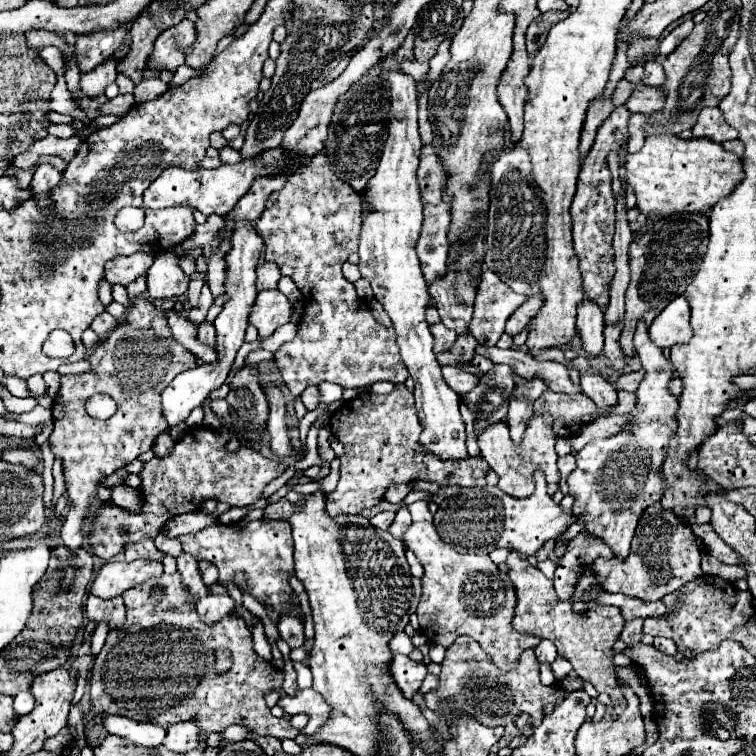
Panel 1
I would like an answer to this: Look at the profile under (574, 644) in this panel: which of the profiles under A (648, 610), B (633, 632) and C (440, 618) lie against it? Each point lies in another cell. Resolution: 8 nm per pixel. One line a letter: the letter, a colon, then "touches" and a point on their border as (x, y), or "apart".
A: touches (613, 605)
B: touches (621, 629)
C: touches (514, 611)

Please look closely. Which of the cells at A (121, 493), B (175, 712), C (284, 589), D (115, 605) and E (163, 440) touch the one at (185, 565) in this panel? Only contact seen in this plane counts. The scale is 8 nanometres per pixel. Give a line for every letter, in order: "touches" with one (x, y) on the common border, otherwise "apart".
A: apart
B: touches (186, 585)
C: touches (191, 555)
D: apart
E: apart

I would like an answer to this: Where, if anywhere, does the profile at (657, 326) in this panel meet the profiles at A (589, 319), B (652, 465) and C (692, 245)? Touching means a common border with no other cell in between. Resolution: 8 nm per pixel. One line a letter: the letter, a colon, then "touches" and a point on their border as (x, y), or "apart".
A: apart
B: touches (651, 339)
C: touches (665, 307)

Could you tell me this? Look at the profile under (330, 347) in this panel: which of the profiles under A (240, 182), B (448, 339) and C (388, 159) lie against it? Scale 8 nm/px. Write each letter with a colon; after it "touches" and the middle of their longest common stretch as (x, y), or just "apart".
A: touches (300, 167)
B: apart
C: touches (399, 350)

